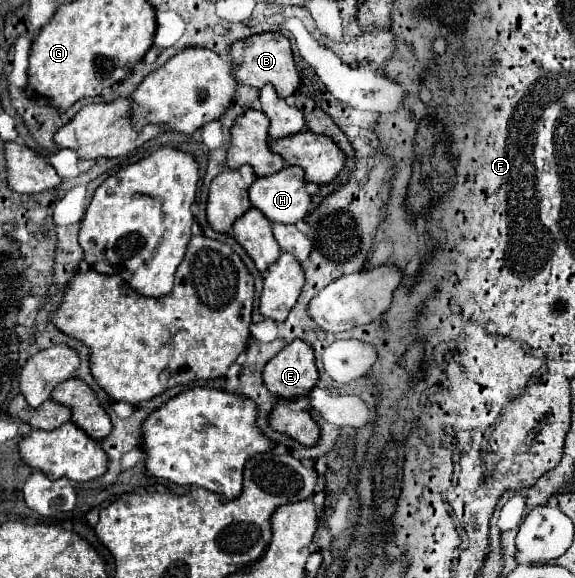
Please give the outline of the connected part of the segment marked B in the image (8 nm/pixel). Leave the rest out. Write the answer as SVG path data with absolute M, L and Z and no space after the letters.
M260 33L260 35L252 35L248 39L236 41L232 45L232 61L236 63L234 75L240 83L250 85L250 87L264 87L264 85L274 85L276 93L282 99L288 99L292 95L296 95L298 87L302 85L300 73L296 69L296 61L292 57L292 49L290 49L290 41L288 37L284 37L282 33Z

